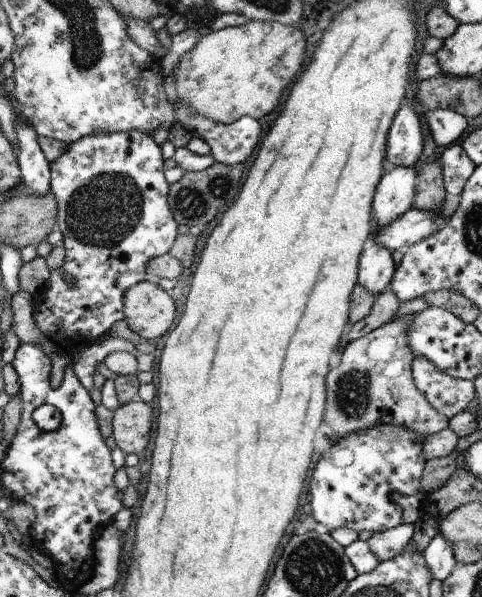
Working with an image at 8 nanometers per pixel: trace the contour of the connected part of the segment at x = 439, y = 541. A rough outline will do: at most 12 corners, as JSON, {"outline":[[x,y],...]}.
{"outline":[[440,533],[422,554],[432,580],[446,580],[456,559]]}

